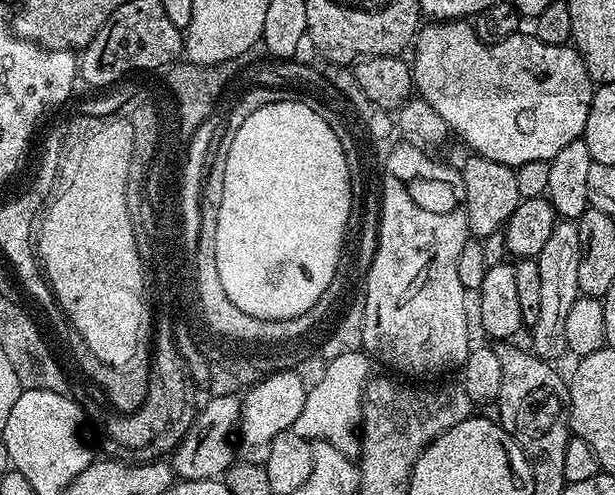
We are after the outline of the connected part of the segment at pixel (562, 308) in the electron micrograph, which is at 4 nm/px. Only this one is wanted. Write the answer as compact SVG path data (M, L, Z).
M568 219L557 220L554 231L550 231L550 239L546 239L546 247L542 247L540 256L535 258L538 271L542 275L542 308L538 311L538 319L531 325L532 345L530 349L543 361L555 362L555 357L568 353L566 343L566 314L574 307L576 298L581 296L578 287L578 259L580 258L580 240L578 224Z

